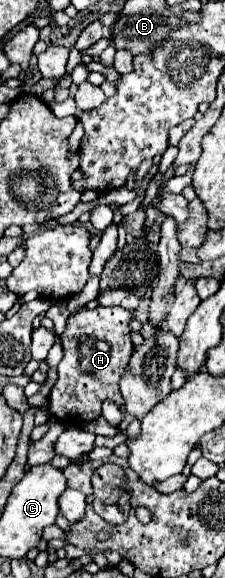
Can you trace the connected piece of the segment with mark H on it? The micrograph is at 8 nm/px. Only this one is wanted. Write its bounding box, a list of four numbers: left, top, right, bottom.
[49,307,133,421]

